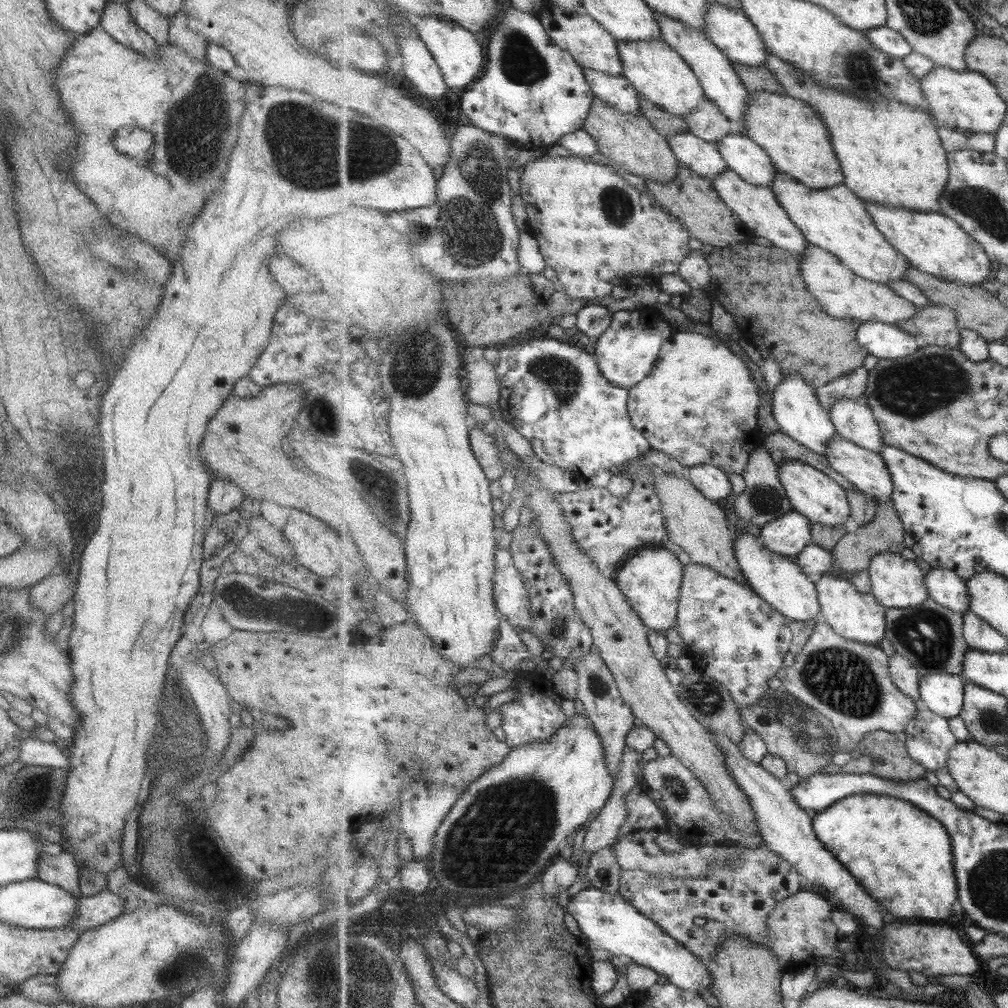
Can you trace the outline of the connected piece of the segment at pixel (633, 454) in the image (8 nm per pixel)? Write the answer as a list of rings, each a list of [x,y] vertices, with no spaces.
[[[530,335],[527,338],[516,341],[514,344],[500,347],[497,359],[496,373],[500,376],[500,385],[502,386],[500,404],[504,419],[509,422],[509,418],[511,418],[514,427],[532,445],[536,458],[546,465],[561,467],[563,470],[571,473],[576,480],[586,481],[589,478],[593,478],[595,474],[599,474],[601,470],[608,470],[613,468],[613,466],[617,466],[617,464],[624,465],[627,462],[631,462],[631,460],[642,459],[644,454],[652,449],[647,437],[639,429],[635,428],[635,425],[632,423],[630,412],[627,409],[629,392],[626,388],[611,384],[611,381],[607,380],[606,376],[603,376],[602,369],[599,368],[599,363],[596,360],[596,355],[593,354],[591,349],[581,349],[577,346],[563,343],[559,341],[559,338]]]

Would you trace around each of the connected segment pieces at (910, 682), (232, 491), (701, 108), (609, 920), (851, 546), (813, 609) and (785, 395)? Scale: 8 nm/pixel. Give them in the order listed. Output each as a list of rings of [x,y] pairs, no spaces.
[[[895,652],[890,657],[890,673],[894,683],[907,695],[923,707],[920,698],[920,678],[917,667],[907,657]]]
[[[215,477],[210,479],[207,506],[213,515],[232,511],[244,498],[241,490],[235,484],[227,482],[227,479]]]
[[[709,98],[703,99],[691,114],[683,118],[695,136],[715,144],[724,136],[736,131],[731,120]]]
[[[589,886],[571,898],[567,911],[578,923],[589,950],[602,949],[609,956],[651,968],[683,990],[691,990],[699,995],[708,989],[712,992],[713,976],[706,963],[674,937],[667,935],[659,924],[639,912],[621,894],[609,894]]]
[[[893,501],[881,502],[876,508],[875,520],[867,526],[859,527],[854,533],[846,534],[844,538],[838,542],[838,545],[832,550],[835,560],[835,567],[839,570],[847,570],[847,572],[859,572],[868,570],[871,559],[884,551],[899,553],[903,552],[906,546],[906,530],[904,523],[899,516],[898,510],[894,506]]]
[[[739,534],[735,538],[735,556],[748,579],[748,584],[777,612],[781,612],[789,620],[821,620],[818,588],[815,579],[803,572],[797,558],[785,556],[783,553],[768,549],[761,537],[755,534]]]
[[[799,375],[783,376],[783,380],[772,389],[772,411],[781,431],[804,447],[827,456],[826,446],[837,435],[837,429],[831,420],[830,409],[819,400],[818,390],[811,383]]]

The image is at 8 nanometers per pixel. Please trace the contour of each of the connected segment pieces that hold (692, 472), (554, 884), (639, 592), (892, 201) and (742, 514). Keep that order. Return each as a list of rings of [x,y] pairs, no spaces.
[[[711,464],[687,469],[688,479],[708,500],[717,502],[733,495],[733,486],[727,473]]]
[[[556,857],[553,863],[540,875],[540,884],[547,896],[557,896],[559,892],[577,884],[577,868],[573,860]]]
[[[665,547],[641,549],[635,556],[624,561],[613,575],[619,588],[629,598],[629,604],[639,614],[642,621],[651,629],[658,631],[675,630],[677,626],[680,590],[683,584],[684,565],[671,550]]]
[[[771,53],[767,54],[766,67],[775,78],[778,78],[787,95],[804,100],[819,113],[821,121],[829,129],[834,151],[842,164],[844,183],[853,192],[858,193],[867,203],[905,207],[919,212],[940,212],[940,196],[950,177],[949,153],[943,146],[935,119],[931,118],[927,111],[903,101],[874,103],[841,89],[831,89],[821,81],[810,77],[797,65]]]
[[[761,446],[751,454],[749,460],[747,471],[742,476],[746,484],[745,490],[743,490],[743,494],[735,497],[733,507],[738,518],[749,519],[752,525],[761,527],[769,522],[774,522],[781,515],[787,514],[793,510],[793,506],[787,497],[785,487],[779,481],[779,468],[773,461],[771,454]]]

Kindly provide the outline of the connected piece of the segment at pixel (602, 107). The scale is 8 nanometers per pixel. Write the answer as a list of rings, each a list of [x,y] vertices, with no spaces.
[[[595,97],[584,129],[598,142],[602,154],[622,168],[644,180],[668,183],[677,176],[680,160],[675,156],[669,141],[644,116],[625,114],[617,106]]]

